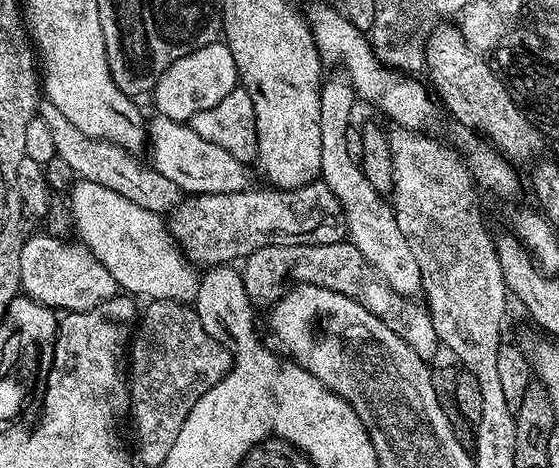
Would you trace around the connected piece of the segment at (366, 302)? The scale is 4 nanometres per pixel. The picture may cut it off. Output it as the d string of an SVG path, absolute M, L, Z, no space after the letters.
M342 241L331 245L271 245L267 249L251 253L244 260L243 274L247 293L258 304L276 303L289 284L313 283L316 287L343 293L343 297L351 297L351 301L363 305L363 309L375 313L375 317L379 317L379 321L383 321L387 329L403 337L403 341L407 341L407 345L411 345L411 349L415 349L421 359L432 360L432 355L439 349L428 310L421 303L417 304L416 298L395 293L395 289L391 289L391 285L383 281L381 274L351 242Z

